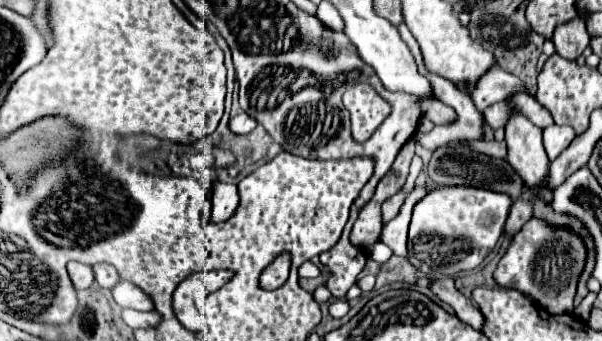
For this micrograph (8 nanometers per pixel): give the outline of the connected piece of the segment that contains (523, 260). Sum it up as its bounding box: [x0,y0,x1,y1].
[494,218,586,314]

